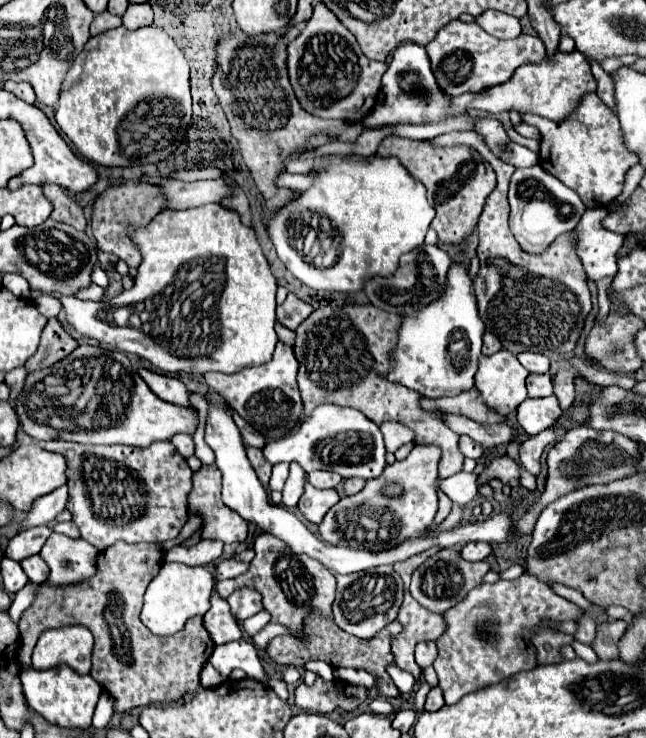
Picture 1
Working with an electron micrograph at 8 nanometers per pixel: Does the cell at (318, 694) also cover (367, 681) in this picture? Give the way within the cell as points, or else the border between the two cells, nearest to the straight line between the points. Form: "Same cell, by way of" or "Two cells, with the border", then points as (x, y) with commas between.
Two cells, with the border (336, 678), (342, 679), (347, 683), (352, 683), (364, 687), (365, 689), (368, 689), (370, 692)

